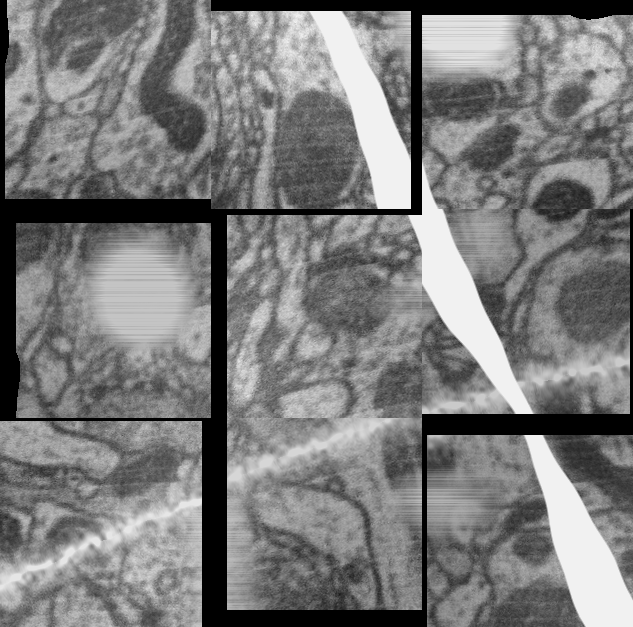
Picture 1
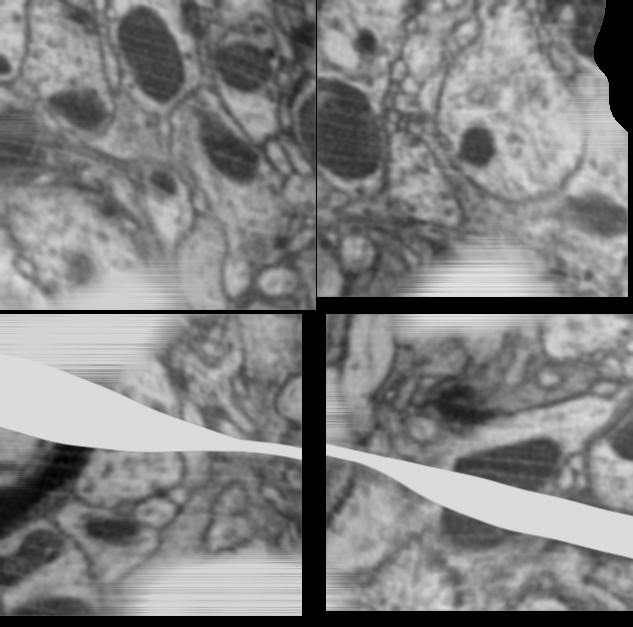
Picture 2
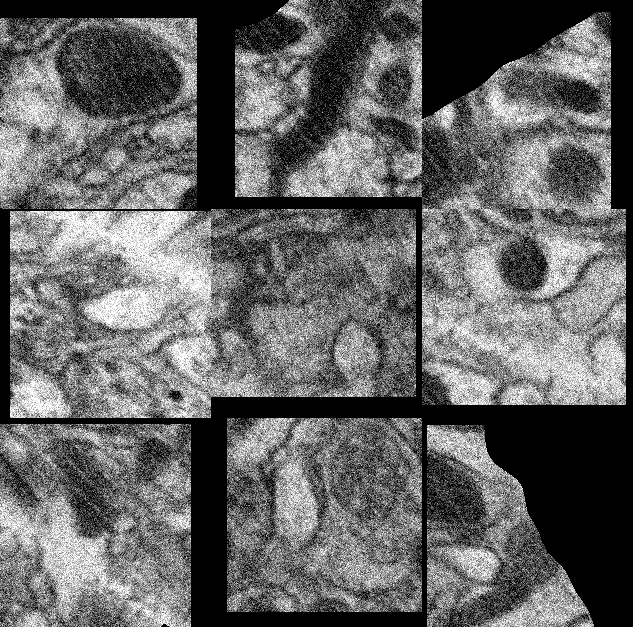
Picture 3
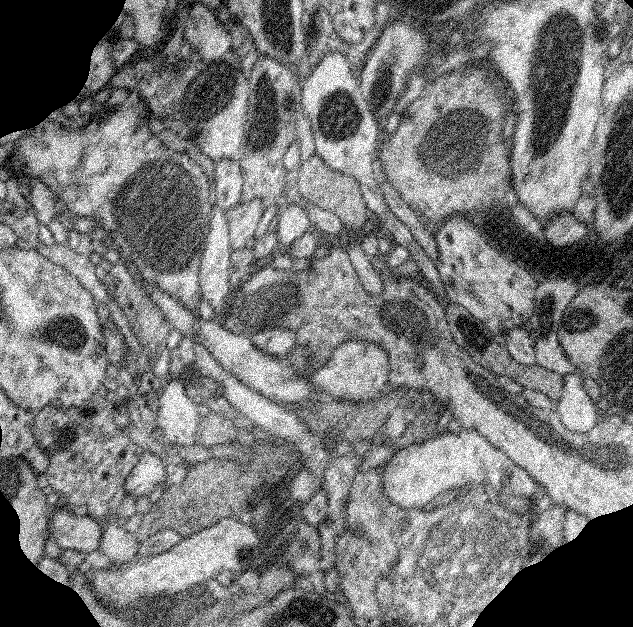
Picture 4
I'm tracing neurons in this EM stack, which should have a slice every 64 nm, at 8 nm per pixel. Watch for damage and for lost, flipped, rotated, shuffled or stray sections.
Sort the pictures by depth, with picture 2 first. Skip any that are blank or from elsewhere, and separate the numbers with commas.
2, 3, 4, 1

